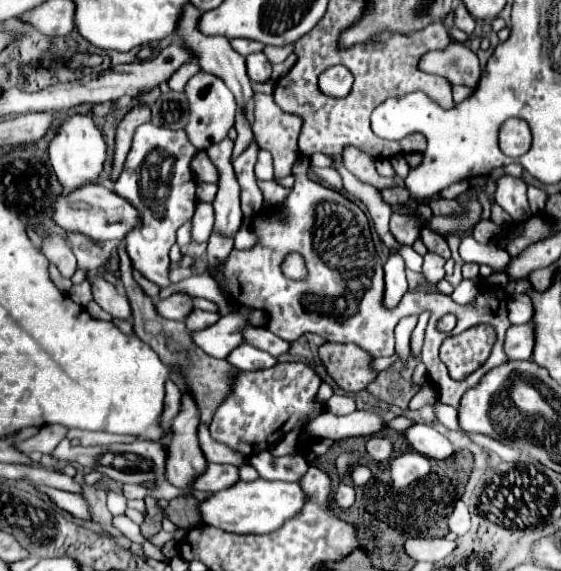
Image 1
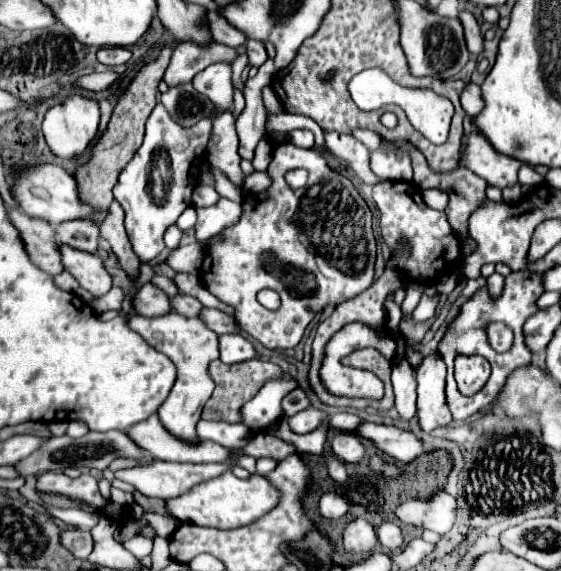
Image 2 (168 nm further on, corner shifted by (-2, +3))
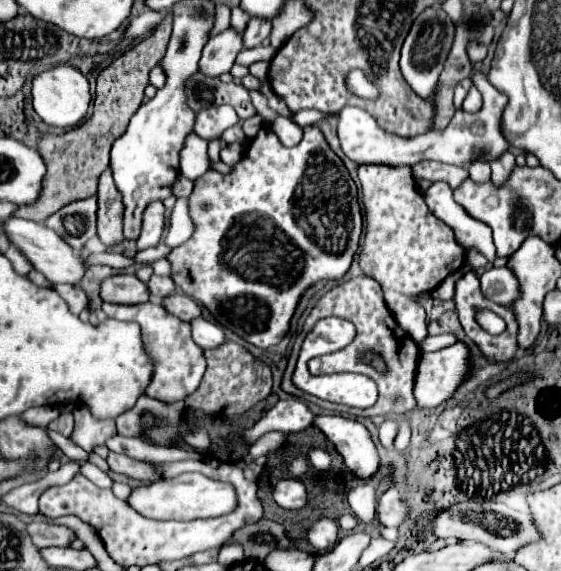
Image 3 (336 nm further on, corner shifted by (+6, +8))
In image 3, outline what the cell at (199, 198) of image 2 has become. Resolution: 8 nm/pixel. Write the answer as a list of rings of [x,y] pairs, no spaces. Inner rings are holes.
[[[190,134],[186,138],[186,146],[180,152],[180,174],[192,182],[198,180],[198,176],[202,176],[204,172],[210,170],[210,160],[206,154],[208,142],[202,140],[196,134]]]

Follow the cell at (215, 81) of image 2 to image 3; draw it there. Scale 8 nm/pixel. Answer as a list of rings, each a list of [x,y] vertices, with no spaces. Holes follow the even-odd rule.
[[[232,28],[208,40],[200,58],[200,74],[216,78],[224,72],[230,72],[236,54],[242,50],[242,36]]]

